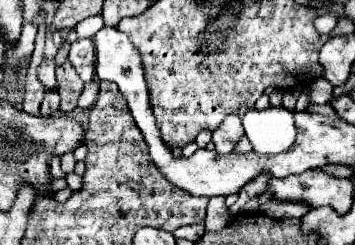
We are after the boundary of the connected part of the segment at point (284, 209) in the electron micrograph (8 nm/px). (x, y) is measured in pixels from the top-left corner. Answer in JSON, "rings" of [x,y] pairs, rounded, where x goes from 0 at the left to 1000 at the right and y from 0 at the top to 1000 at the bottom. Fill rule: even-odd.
{"rings":[[[761,816],[732,841],[732,865],[761,890],[845,890],[862,865],[873,865],[868,833],[851,824],[794,824],[794,816]]]}

